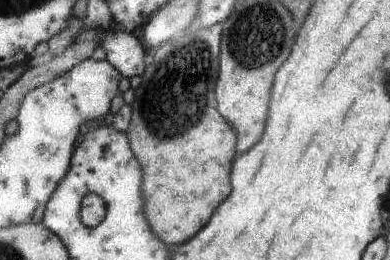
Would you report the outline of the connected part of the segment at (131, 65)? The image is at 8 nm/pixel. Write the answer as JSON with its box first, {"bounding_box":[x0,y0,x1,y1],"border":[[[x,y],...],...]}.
{"bounding_box":[100,30,147,79],"border":[[[108,30],[103,35],[100,47],[105,50],[106,60],[115,65],[124,77],[129,79],[145,73],[147,65],[144,55],[147,54],[147,47],[140,33],[112,33]]]}

